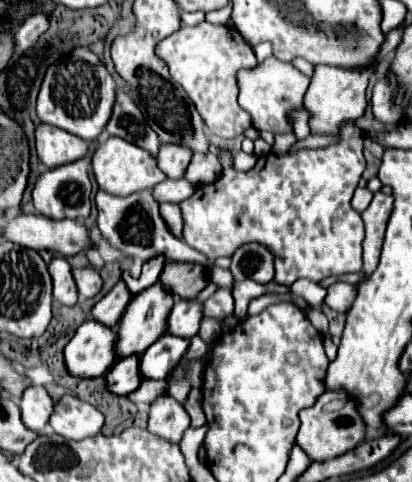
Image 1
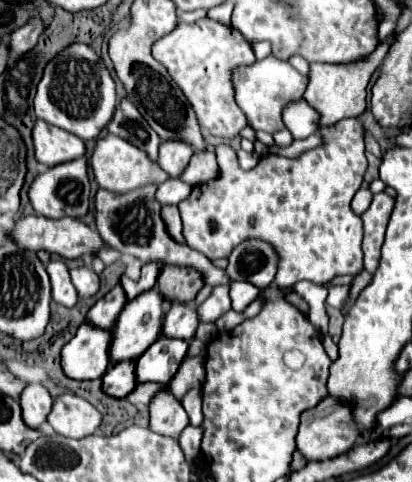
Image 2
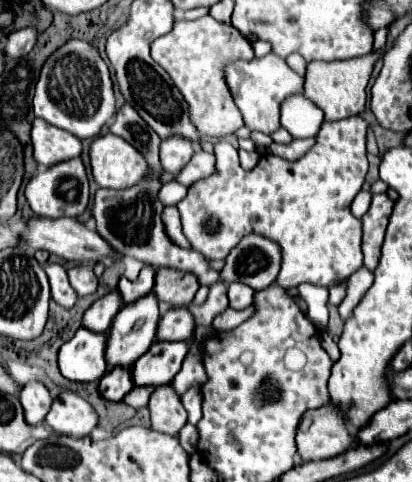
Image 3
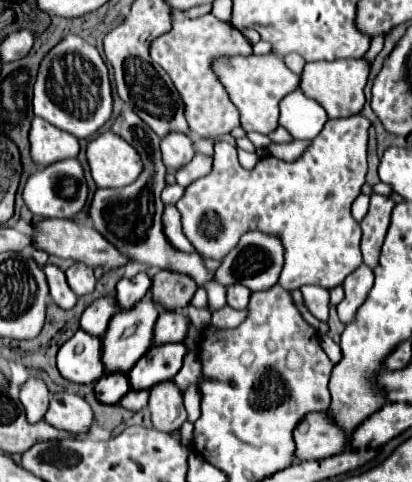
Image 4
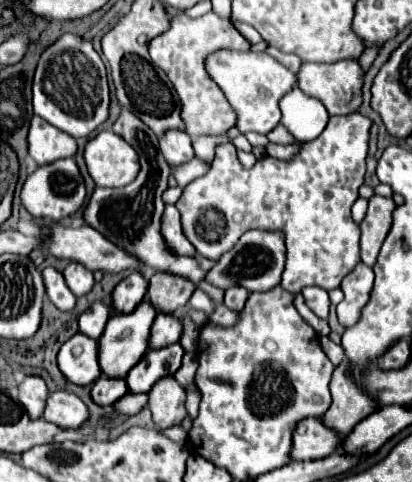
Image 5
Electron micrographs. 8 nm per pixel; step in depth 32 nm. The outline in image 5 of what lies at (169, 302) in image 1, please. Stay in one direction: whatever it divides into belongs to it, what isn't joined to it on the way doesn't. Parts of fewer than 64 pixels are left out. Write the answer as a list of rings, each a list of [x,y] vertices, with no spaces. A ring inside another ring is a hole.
[[[144,298],[130,314],[114,314],[108,324],[104,334],[100,336],[100,366],[102,372],[106,376],[120,376],[124,378],[126,372],[136,366],[136,362],[140,360],[140,356],[144,356],[144,352],[148,350],[148,340],[150,340],[150,328],[152,322],[158,314],[158,310],[148,304],[150,300]]]

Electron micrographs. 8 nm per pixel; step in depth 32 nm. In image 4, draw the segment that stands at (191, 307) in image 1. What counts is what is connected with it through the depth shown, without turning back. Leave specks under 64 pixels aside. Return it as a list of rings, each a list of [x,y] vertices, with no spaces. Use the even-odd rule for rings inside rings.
[[[166,310],[158,316],[156,328],[154,328],[154,344],[166,344],[166,342],[182,342],[190,330],[190,318],[186,312]]]

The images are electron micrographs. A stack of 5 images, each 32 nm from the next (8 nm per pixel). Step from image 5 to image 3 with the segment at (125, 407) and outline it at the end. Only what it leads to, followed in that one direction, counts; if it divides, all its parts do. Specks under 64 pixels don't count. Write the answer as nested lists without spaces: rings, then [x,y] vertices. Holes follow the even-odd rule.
[[[142,386],[142,388],[134,388],[128,396],[124,396],[124,402],[134,406],[134,408],[140,408],[140,406],[146,406],[148,400],[150,400],[150,394],[156,390],[156,386]]]

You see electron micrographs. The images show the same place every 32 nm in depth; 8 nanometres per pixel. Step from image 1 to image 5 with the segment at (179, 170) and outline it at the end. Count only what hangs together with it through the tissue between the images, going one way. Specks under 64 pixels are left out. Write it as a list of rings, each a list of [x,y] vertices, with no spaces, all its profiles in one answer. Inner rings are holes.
[[[168,130],[162,138],[160,138],[160,152],[164,154],[168,166],[174,170],[176,166],[190,162],[194,158],[194,150],[192,150],[192,140],[186,132],[172,132]]]

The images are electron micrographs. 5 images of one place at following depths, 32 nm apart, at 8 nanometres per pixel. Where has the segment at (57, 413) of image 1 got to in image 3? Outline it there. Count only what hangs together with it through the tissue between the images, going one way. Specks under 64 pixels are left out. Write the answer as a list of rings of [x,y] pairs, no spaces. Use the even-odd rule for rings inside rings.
[[[62,392],[60,396],[54,398],[46,422],[54,428],[54,432],[62,436],[82,438],[88,436],[98,426],[98,414],[78,394]]]

